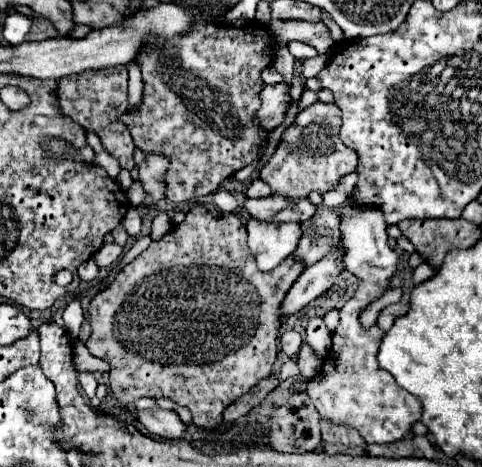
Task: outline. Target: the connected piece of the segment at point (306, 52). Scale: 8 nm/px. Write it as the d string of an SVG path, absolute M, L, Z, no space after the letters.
M290 42L290 44L288 44L288 48L290 48L292 56L294 56L294 58L298 58L298 60L304 60L304 58L314 58L314 56L318 56L318 52L316 52L312 46L308 46L308 44Z

